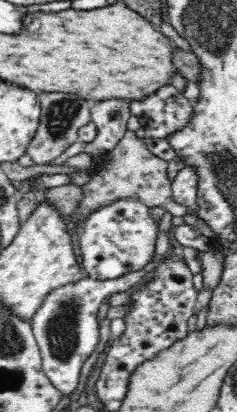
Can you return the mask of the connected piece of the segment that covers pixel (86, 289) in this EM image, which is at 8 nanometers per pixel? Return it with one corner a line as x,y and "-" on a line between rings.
165,211
158,222
156,232
156,249
154,257
145,265
142,270
134,271
130,275
124,275
120,279
99,279
86,276
78,281
68,281
58,287
52,287
38,309
32,313
31,326
33,336
37,341
39,352
41,353
41,366
50,381
64,394
68,394
76,389
80,373
88,357
94,353
100,341
100,321
98,321
98,309
104,303
104,299
113,293
126,291
130,287
139,283
146,275
153,272
163,261
169,249
169,239
167,232
173,226
172,214

